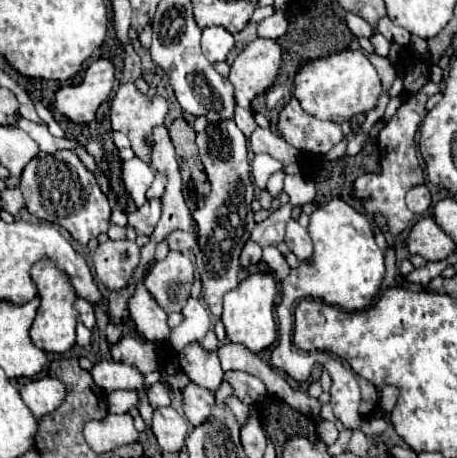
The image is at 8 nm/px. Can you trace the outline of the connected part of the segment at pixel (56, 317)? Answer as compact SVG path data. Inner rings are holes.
M49 259L39 261L37 265L31 267L31 279L37 285L37 297L41 299L41 305L29 329L29 339L33 345L37 345L47 353L65 353L75 345L75 325L77 325L77 311L73 309L75 289L73 285L69 285L69 279Z

